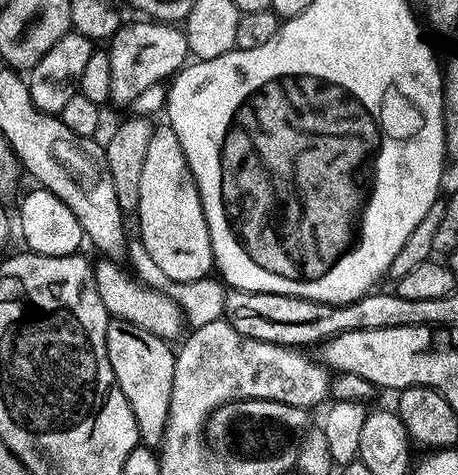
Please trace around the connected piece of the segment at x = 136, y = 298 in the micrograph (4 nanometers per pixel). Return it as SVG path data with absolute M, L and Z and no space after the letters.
M100 259L100 262L98 260L95 262L92 271L94 279L96 280L96 290L102 299L102 303L106 307L109 318L127 319L134 327L144 329L148 333L152 333L158 339L163 339L169 343L175 342L175 337L178 336L177 338L179 338L186 329L186 318L180 306L177 305L167 293L161 293L158 289L151 289L149 285L143 285L142 282L136 280L135 276L129 275L127 272L124 274L116 265L119 264L116 264L113 260Z

